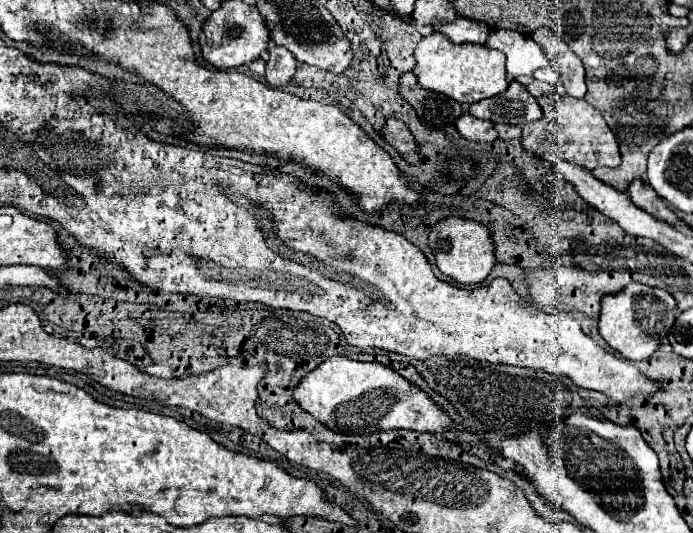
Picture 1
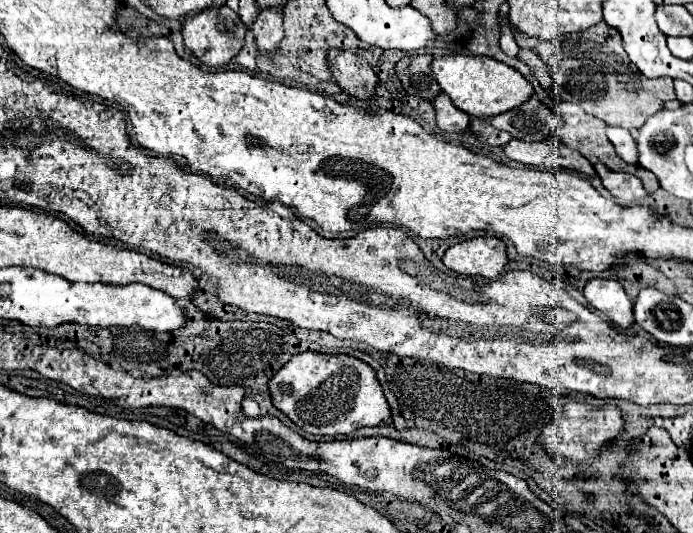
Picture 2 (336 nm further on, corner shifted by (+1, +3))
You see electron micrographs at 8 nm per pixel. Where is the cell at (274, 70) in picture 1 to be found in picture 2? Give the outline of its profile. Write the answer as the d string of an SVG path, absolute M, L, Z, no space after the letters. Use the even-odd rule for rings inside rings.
M261 12L251 30L261 54L275 52L283 40L283 16L279 12Z

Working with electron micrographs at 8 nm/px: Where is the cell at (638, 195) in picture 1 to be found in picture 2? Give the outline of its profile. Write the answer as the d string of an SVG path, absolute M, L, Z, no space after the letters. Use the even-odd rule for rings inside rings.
M607 128L609 132L609 140L617 150L617 156L623 158L627 164L637 166L639 158L637 158L637 142L633 140L633 136L629 132L625 132L623 128Z

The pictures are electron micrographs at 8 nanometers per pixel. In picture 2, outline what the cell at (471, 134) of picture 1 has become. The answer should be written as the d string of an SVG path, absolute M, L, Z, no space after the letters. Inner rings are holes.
M441 92L435 98L435 110L437 110L437 126L443 132L469 132L469 114L455 108L447 94Z

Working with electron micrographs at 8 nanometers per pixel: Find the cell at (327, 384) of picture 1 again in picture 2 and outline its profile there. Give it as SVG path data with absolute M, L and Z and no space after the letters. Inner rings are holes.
M295 354L269 382L273 404L299 428L315 436L351 434L363 426L381 426L389 420L389 404L375 370L347 354Z

